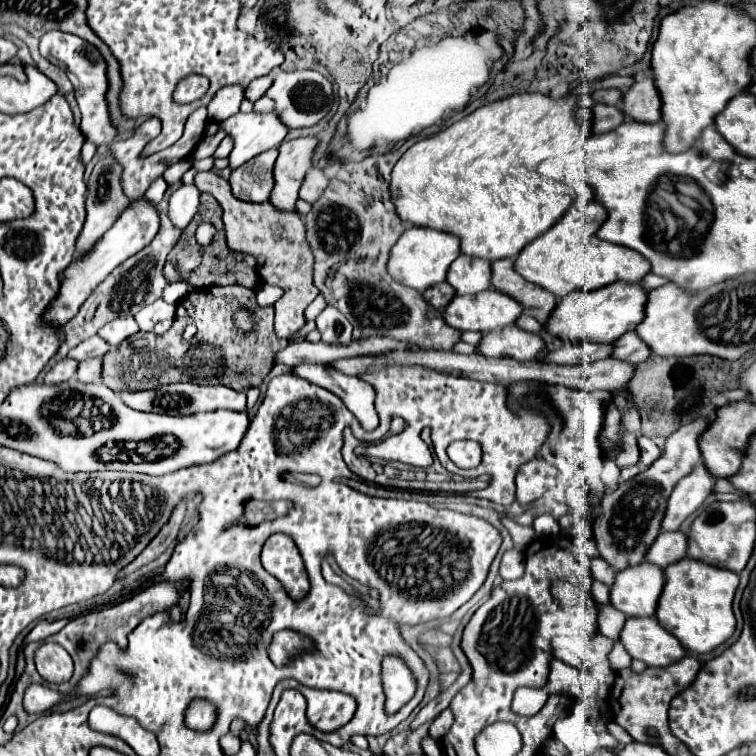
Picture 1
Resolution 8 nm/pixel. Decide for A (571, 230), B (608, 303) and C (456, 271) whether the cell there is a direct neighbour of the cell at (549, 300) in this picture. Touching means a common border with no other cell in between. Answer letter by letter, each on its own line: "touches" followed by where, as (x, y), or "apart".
A: touches (532, 283)
B: touches (550, 312)
C: touches (490, 275)

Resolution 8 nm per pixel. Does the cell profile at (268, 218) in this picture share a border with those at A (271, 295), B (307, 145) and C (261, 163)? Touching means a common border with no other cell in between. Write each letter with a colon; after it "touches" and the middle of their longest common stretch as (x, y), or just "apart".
A: touches (274, 286)
B: touches (279, 210)
C: touches (241, 199)

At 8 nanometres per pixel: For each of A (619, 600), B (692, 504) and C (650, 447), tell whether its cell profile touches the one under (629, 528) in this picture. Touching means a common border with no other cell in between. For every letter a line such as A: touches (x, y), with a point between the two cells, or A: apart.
A: touches (630, 566)
B: touches (673, 489)
C: touches (654, 460)

